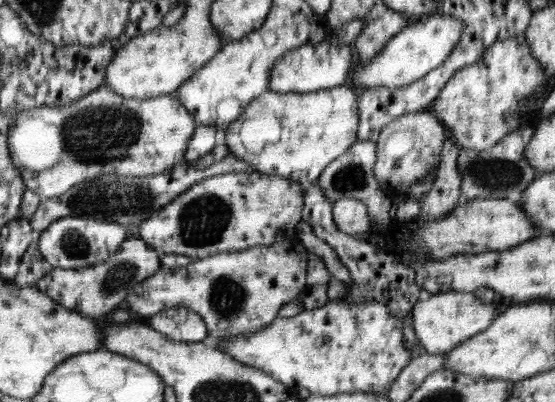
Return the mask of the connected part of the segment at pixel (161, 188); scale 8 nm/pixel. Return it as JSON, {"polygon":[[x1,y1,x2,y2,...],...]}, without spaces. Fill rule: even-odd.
{"polygon":[[227,154,221,161,205,169,191,169,187,166,182,162,177,164,173,170,155,176,117,177,105,174,89,182,79,183,70,187,59,197,42,199,30,224,37,233,40,233,58,219,80,214,85,218,100,218,109,222,118,222,119,225,126,226,136,235,142,221,159,213,163,207,195,183,220,174,256,172,252,164,235,157,233,154]]}

